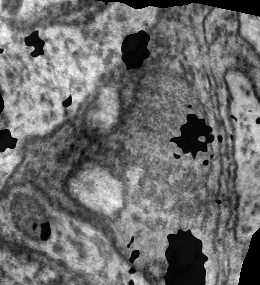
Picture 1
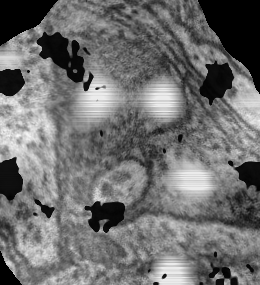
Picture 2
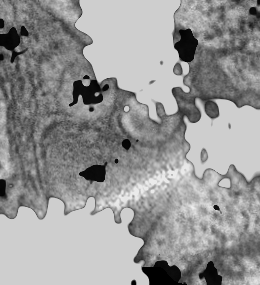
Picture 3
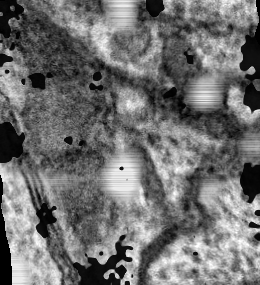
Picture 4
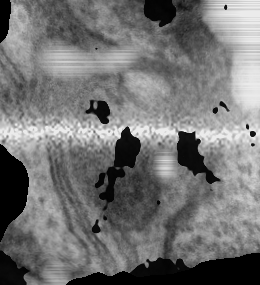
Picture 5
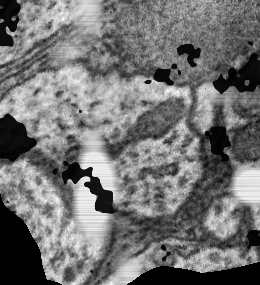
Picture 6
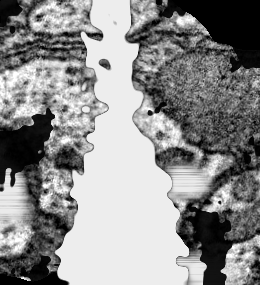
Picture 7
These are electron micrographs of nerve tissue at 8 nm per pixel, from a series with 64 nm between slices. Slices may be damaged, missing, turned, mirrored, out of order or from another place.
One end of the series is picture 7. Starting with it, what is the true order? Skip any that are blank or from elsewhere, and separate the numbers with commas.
7, 6, 4, 5, 1, 2, 3

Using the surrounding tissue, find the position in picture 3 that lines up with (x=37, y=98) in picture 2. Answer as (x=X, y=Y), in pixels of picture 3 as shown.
(x=189, y=208)

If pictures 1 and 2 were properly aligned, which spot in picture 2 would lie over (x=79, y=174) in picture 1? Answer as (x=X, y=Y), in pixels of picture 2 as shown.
(x=106, y=195)

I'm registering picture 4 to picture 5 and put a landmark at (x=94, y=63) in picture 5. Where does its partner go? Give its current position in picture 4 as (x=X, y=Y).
(x=96, y=96)

